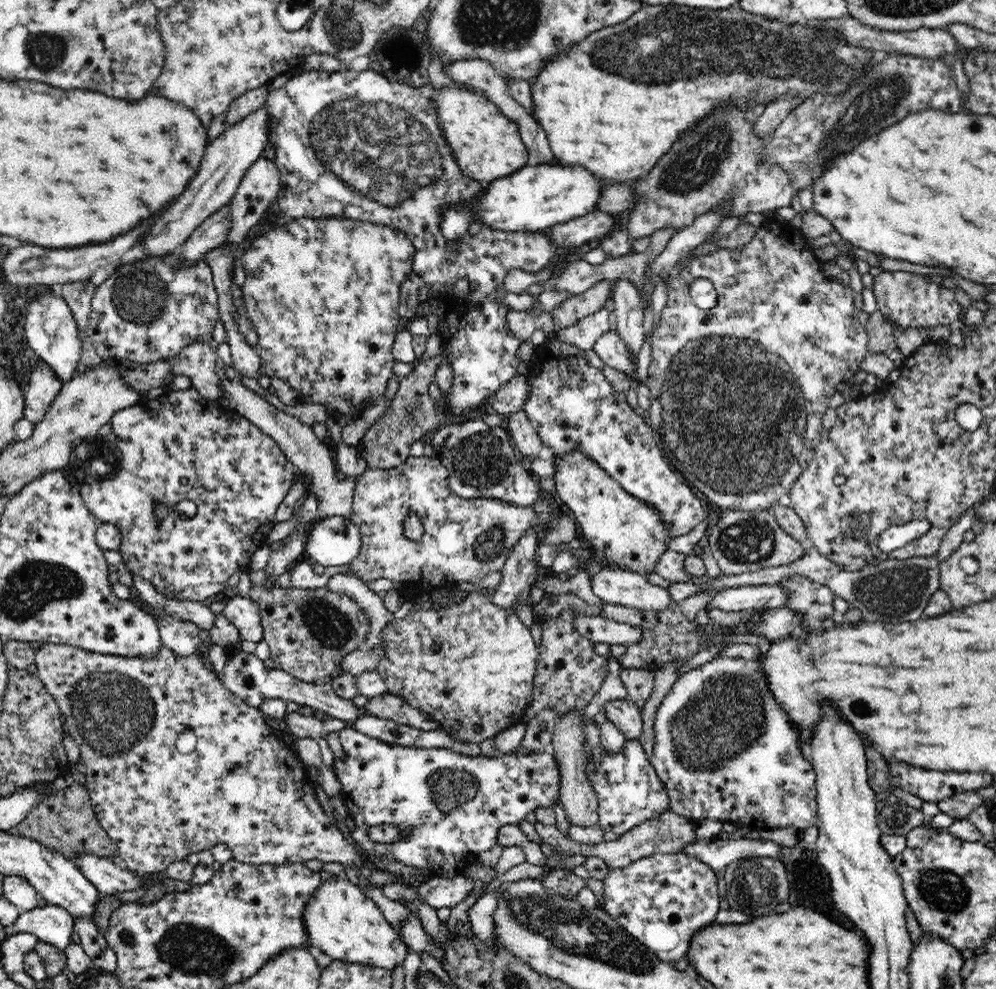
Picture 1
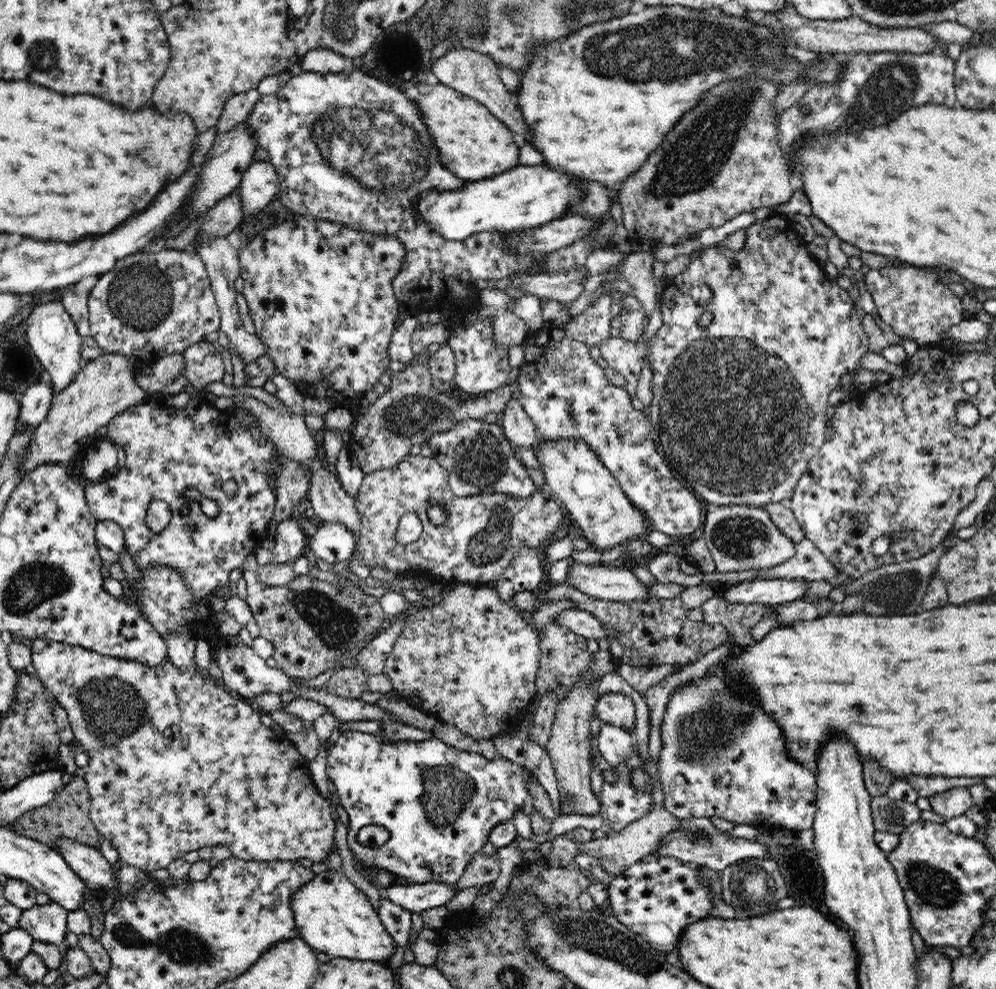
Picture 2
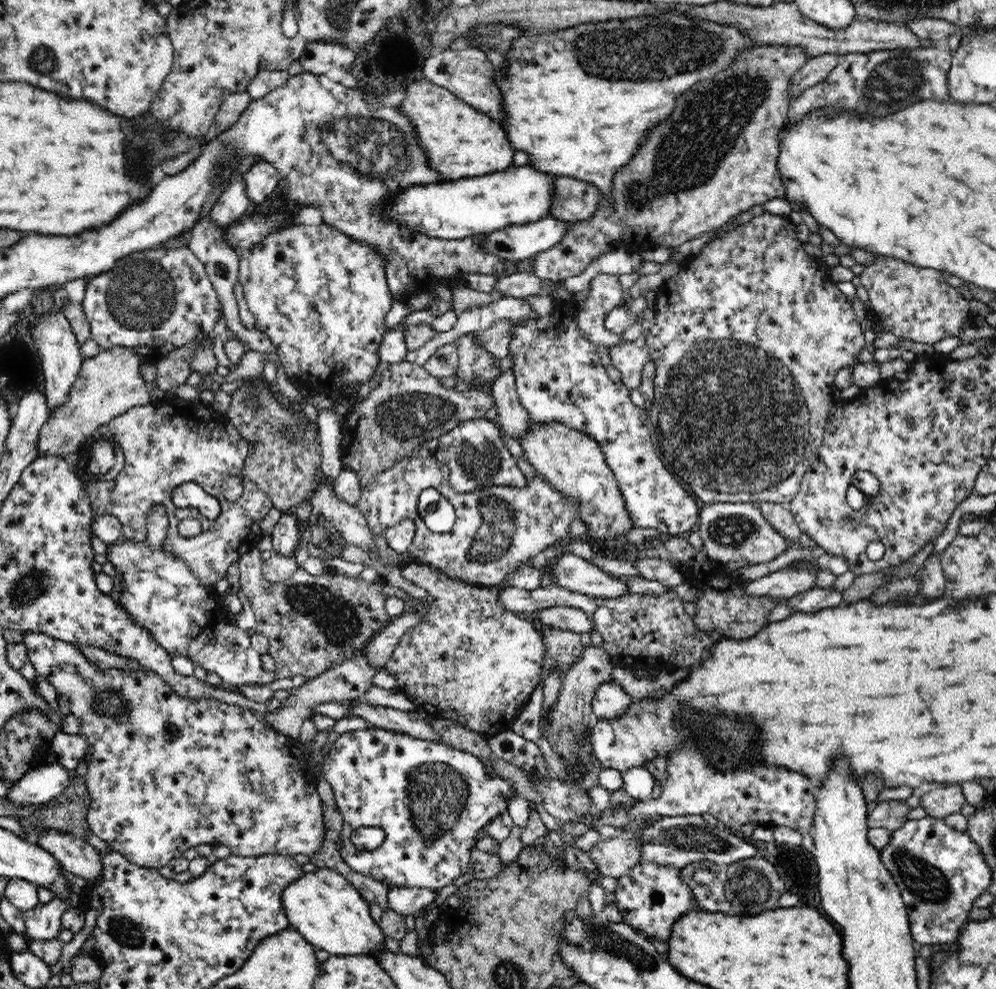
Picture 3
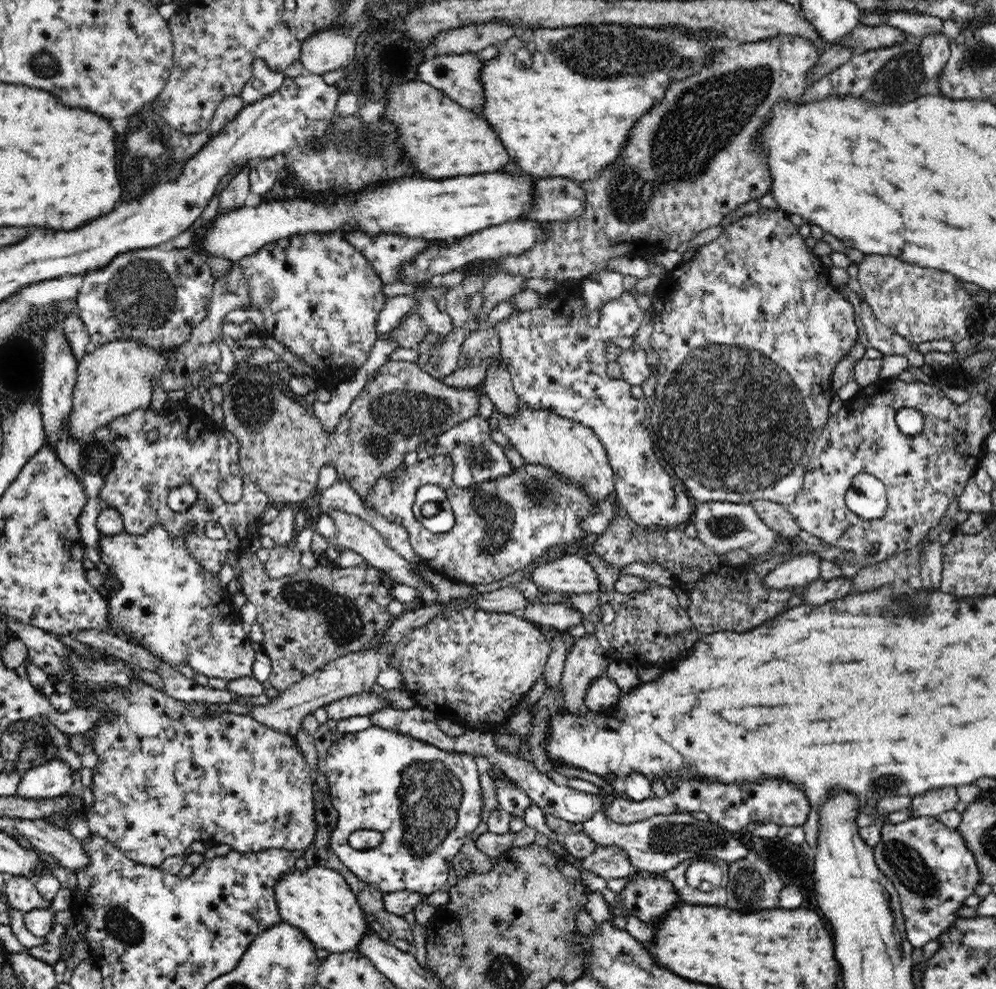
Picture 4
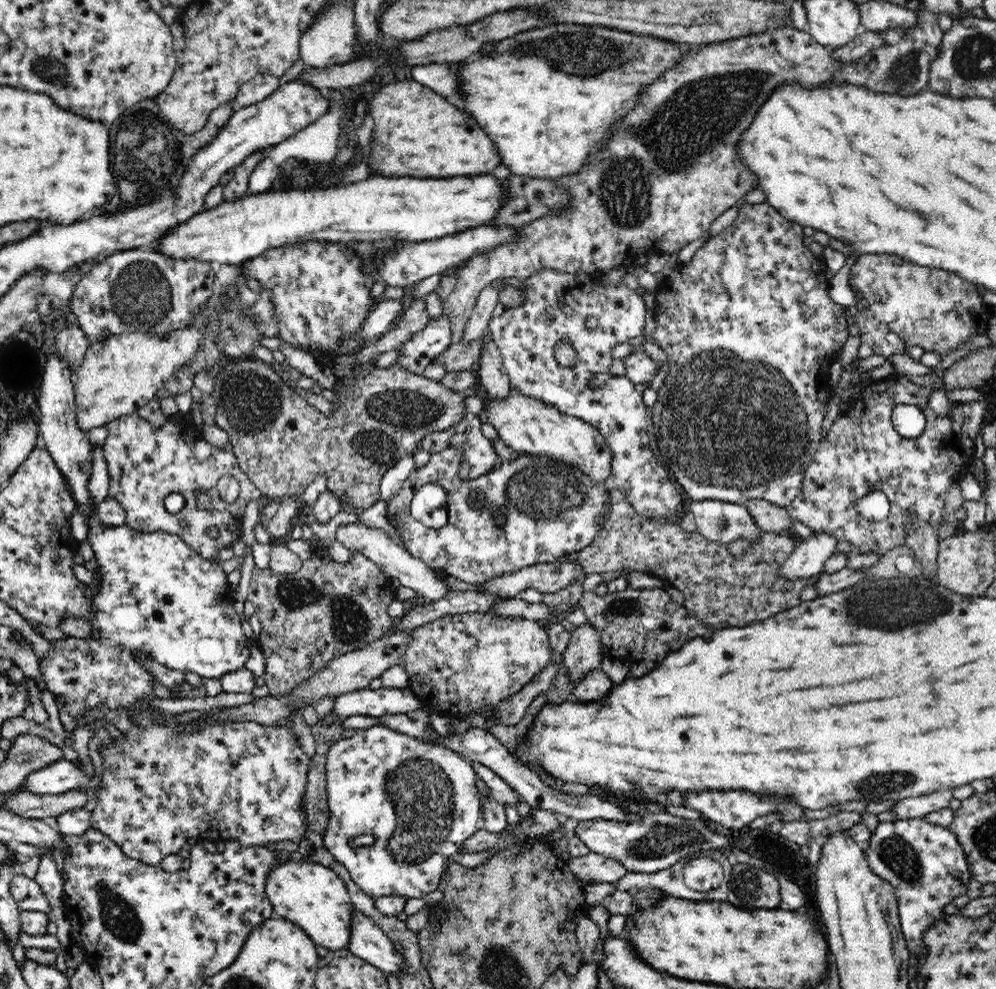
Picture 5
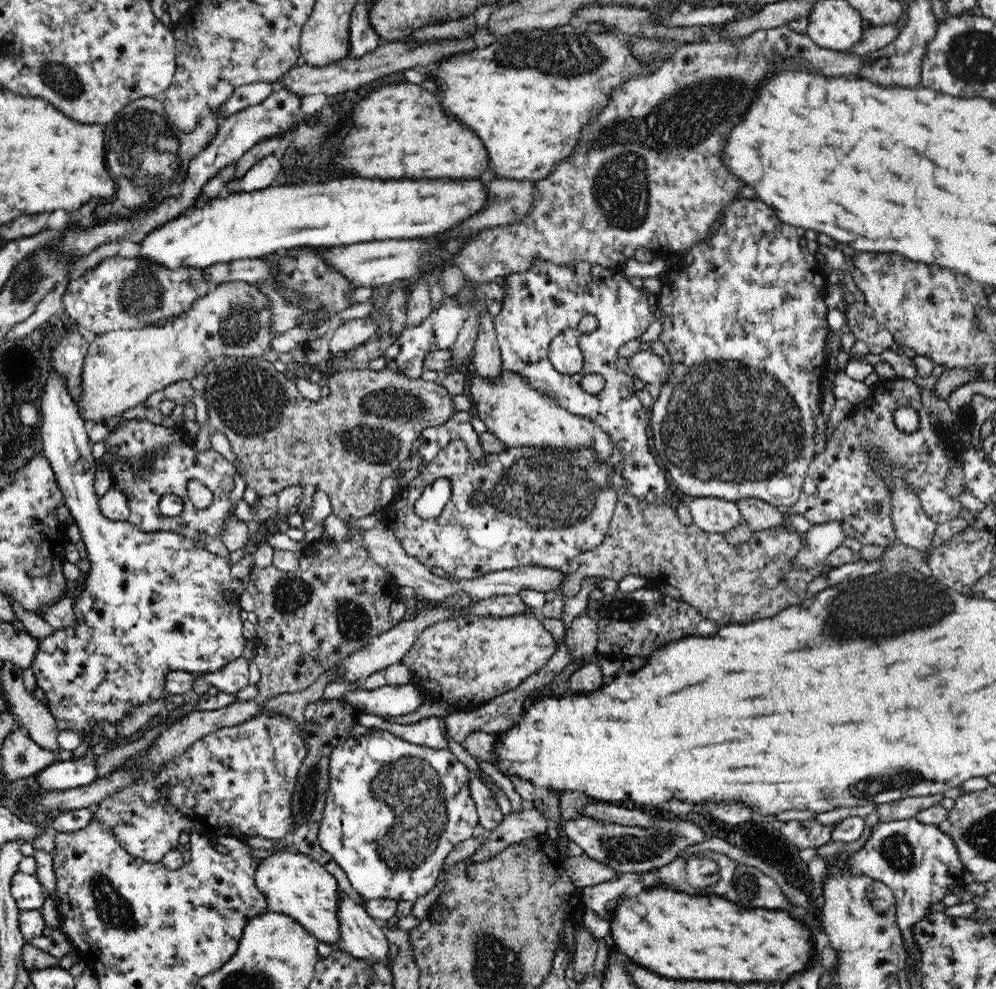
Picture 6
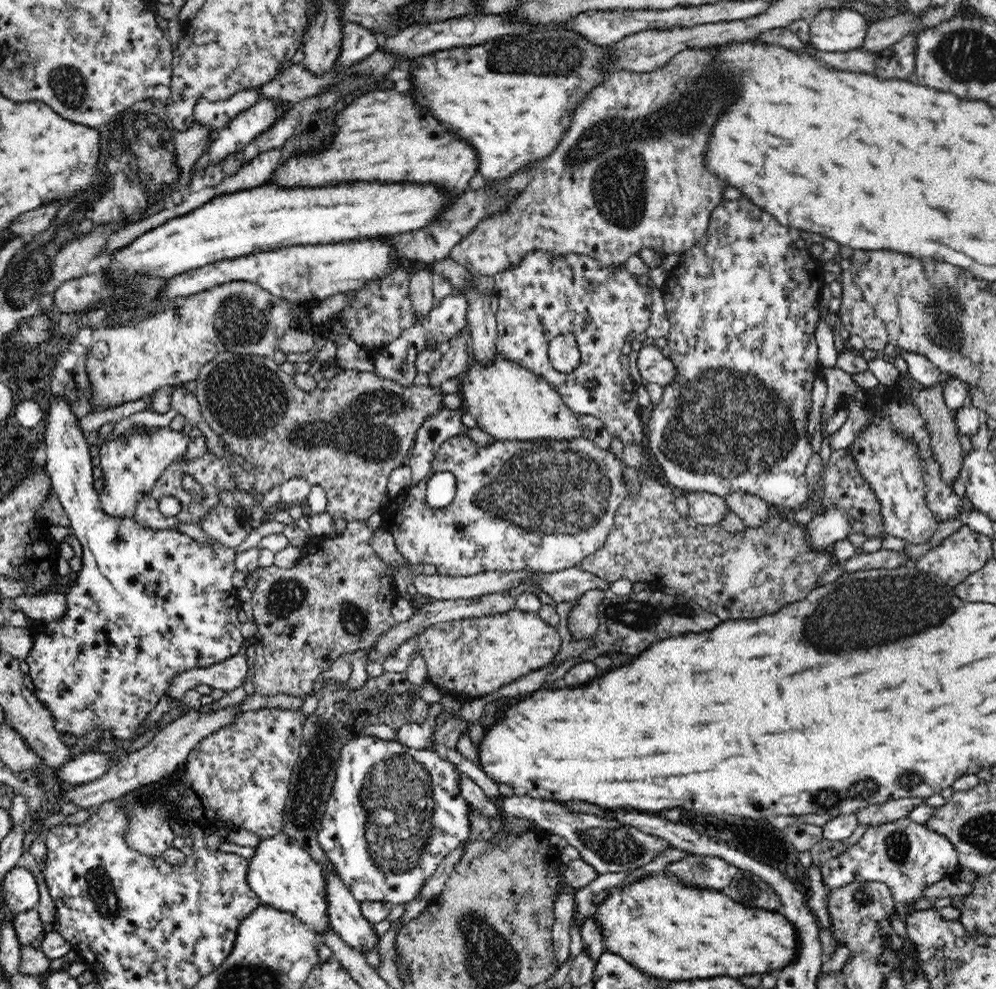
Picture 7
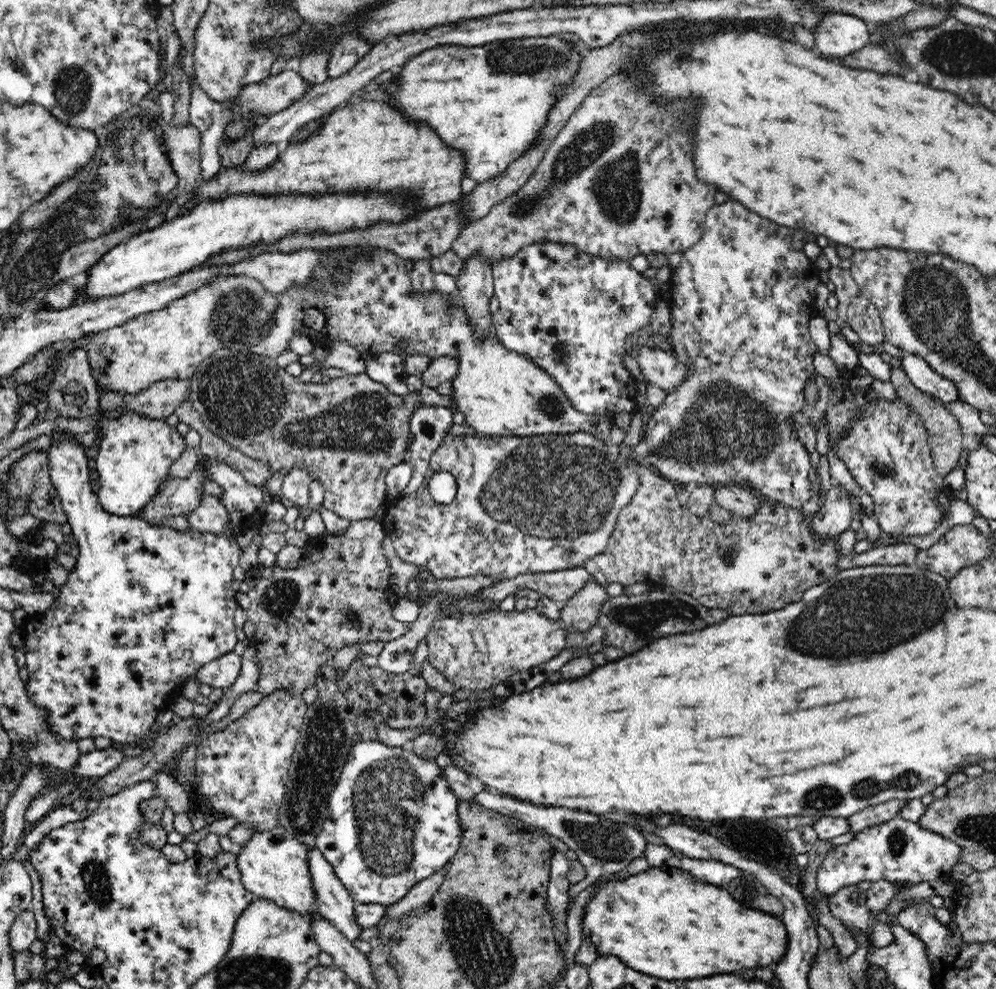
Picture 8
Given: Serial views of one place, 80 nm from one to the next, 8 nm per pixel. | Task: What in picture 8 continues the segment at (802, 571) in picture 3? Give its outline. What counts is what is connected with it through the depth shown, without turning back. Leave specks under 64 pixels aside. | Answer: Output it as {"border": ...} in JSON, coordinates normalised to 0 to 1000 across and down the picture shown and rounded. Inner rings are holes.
{"border":[[[835,488],[823,517],[812,523],[813,534],[823,545],[837,546],[844,538],[853,534],[857,520],[851,496],[843,488]]]}

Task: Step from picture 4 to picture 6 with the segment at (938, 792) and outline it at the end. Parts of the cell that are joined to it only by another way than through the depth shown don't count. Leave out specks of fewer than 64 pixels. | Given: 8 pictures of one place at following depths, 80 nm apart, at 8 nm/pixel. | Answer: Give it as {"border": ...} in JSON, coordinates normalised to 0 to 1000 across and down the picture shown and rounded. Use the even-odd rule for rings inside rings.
{"border":[[[947,803],[926,806],[910,806],[895,812],[882,814],[879,818],[884,830],[908,829],[922,823],[922,820],[940,815]]]}

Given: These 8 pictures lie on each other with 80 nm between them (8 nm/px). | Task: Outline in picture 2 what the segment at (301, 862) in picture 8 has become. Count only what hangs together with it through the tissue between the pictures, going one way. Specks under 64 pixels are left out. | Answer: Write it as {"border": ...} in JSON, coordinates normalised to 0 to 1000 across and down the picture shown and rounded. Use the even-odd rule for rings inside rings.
{"border":[[[330,879],[316,884],[315,890],[295,906],[295,925],[299,946],[317,963],[326,963],[337,970],[372,971],[389,977],[399,958],[367,904],[344,882]]]}

